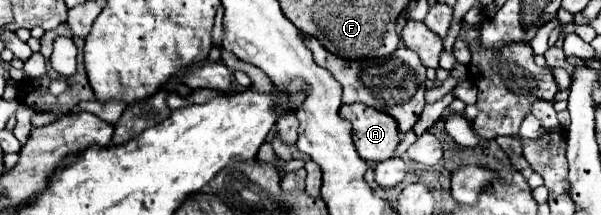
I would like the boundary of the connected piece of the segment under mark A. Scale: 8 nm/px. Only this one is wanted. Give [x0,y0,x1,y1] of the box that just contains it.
[340,103,400,161]

